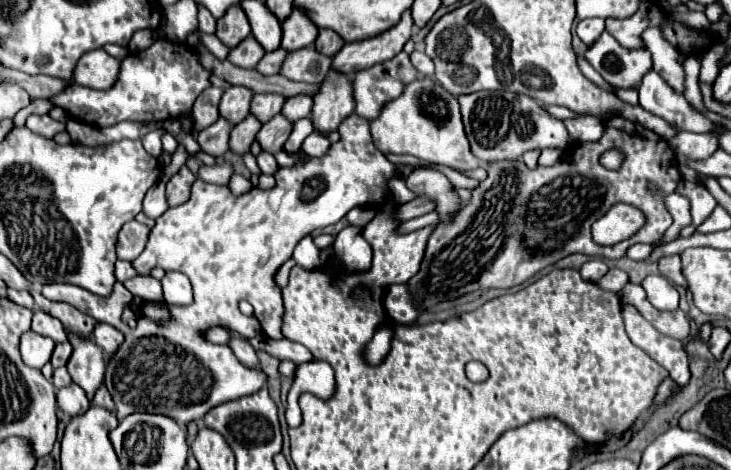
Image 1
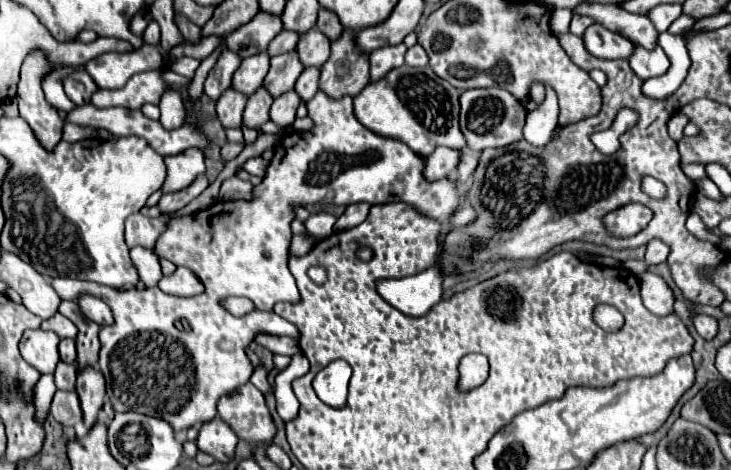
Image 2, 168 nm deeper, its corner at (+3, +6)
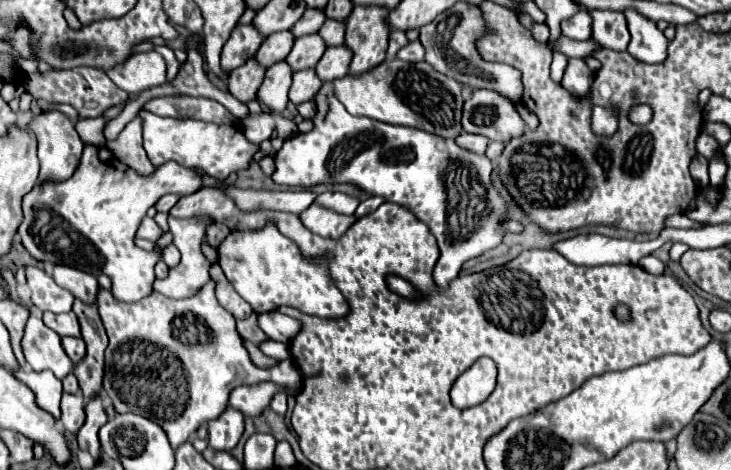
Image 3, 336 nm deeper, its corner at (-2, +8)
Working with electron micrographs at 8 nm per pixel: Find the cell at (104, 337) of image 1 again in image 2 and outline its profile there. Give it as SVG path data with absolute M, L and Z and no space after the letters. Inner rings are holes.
M81 295L79 297L79 307L81 311L91 319L95 321L97 325L113 325L113 315L111 315L111 309L97 297L91 297L91 295Z

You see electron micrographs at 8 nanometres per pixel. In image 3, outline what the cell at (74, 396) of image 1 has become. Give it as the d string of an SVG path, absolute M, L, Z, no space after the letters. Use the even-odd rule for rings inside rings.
M64 393L60 409L62 409L60 421L64 423L66 431L76 435L78 429L84 425L84 399L72 393Z

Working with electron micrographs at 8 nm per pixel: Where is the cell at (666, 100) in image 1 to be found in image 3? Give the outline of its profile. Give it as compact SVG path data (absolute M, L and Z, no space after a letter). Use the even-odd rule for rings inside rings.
M626 9L624 17L628 19L628 31L632 35L628 53L644 63L660 63L666 59L668 39L656 27L656 23L640 15L636 9Z

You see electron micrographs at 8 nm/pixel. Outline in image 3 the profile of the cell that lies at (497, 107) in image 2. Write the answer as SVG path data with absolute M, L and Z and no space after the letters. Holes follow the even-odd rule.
M478 89L464 103L462 127L466 133L478 133L492 141L508 143L524 133L526 123L512 101L496 91Z

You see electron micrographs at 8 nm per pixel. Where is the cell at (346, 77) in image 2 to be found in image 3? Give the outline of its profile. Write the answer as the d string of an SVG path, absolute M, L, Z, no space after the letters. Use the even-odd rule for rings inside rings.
M354 7L346 21L346 45L354 51L350 73L366 73L384 61L388 37L392 31L388 25L388 13L390 11L386 7Z

